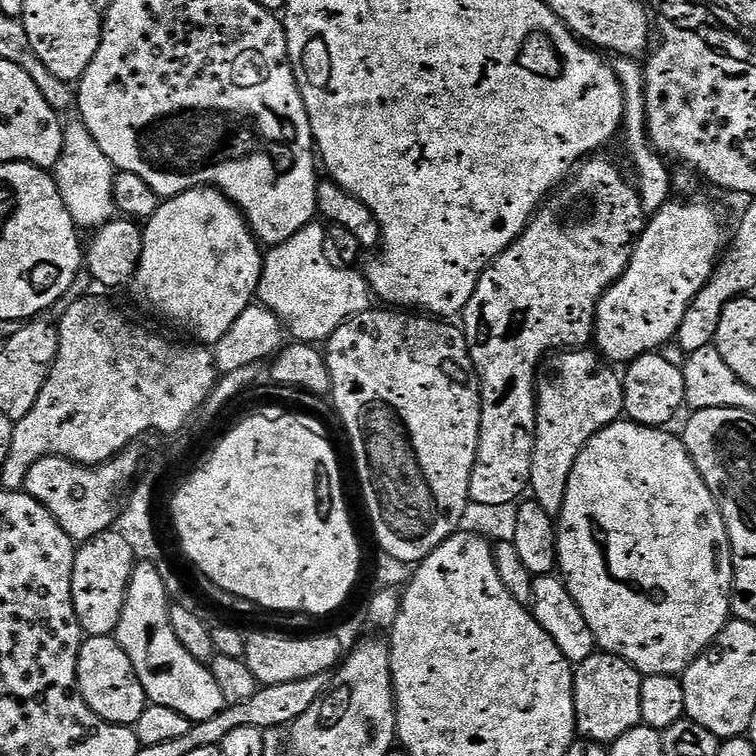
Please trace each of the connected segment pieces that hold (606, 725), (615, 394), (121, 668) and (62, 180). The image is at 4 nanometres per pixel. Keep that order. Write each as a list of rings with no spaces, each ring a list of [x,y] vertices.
[[[598,650],[586,662],[575,665],[572,674],[576,731],[585,740],[610,746],[626,730],[642,724],[642,677],[630,662]]]
[[[592,350],[557,351],[541,363],[536,373],[536,441],[532,451],[528,482],[531,499],[553,518],[559,517],[566,502],[566,486],[570,482],[570,470],[574,470],[574,462],[578,462],[578,454],[582,454],[586,442],[590,442],[594,434],[616,423],[625,415],[623,379],[615,367],[605,363],[595,351],[592,351],[593,353],[588,351]]]
[[[89,636],[85,639],[78,654],[76,687],[80,689],[82,698],[88,703],[88,708],[111,724],[134,726],[138,718],[142,718],[142,710],[150,703],[147,694],[142,690],[142,682],[138,682],[138,674],[134,674],[134,666],[130,658],[126,658],[122,646],[112,636]]]
[[[82,122],[75,123],[69,123],[64,129],[64,149],[53,169],[52,177],[76,226],[82,230],[95,230],[108,224],[117,215],[113,200],[113,182],[117,169],[112,167],[110,158],[102,154],[102,146],[94,142],[88,127]]]

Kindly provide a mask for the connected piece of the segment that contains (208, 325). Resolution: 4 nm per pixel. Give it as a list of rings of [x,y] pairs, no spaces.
[[[191,188],[165,199],[159,210],[143,225],[142,258],[136,267],[134,284],[160,312],[185,324],[204,346],[214,346],[238,322],[242,310],[253,307],[260,276],[264,273],[262,245],[248,226],[248,219],[216,188]]]

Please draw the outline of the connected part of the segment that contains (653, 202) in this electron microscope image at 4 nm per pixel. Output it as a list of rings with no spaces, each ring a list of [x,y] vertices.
[[[617,57],[613,61],[616,77],[623,86],[624,110],[623,122],[621,124],[620,138],[624,140],[624,146],[632,158],[632,164],[636,172],[634,182],[637,186],[639,200],[642,202],[643,212],[651,216],[669,203],[674,190],[672,172],[668,170],[665,157],[649,142],[648,126],[645,122],[645,82],[641,63],[633,57]]]

